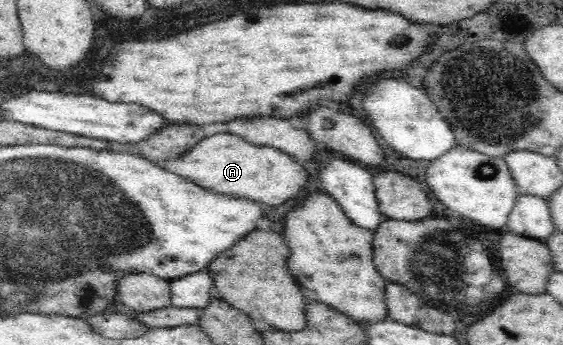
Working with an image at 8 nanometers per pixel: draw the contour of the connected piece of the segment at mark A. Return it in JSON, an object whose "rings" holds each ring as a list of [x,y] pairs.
{"rings":[[[228,131],[205,137],[180,157],[165,158],[160,161],[160,167],[190,180],[206,192],[230,198],[244,197],[266,205],[282,205],[284,201],[296,197],[306,185],[306,171],[286,153],[254,146]]]}

